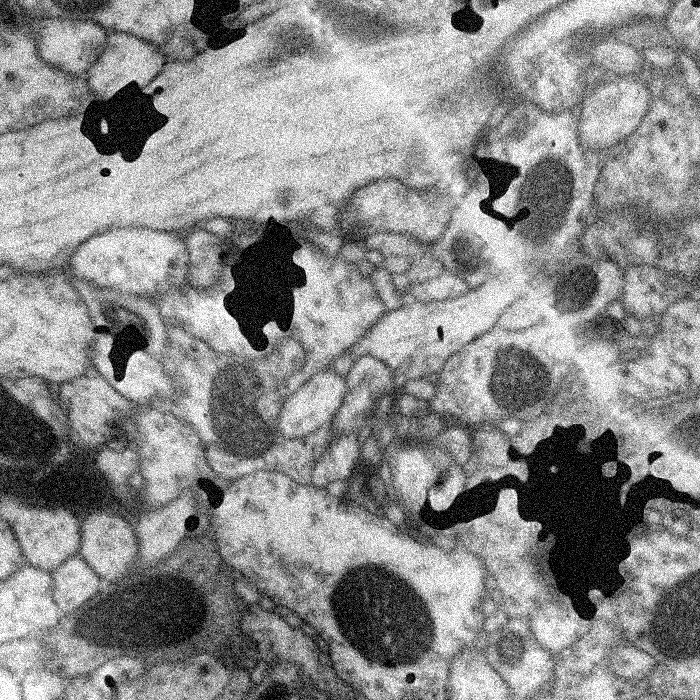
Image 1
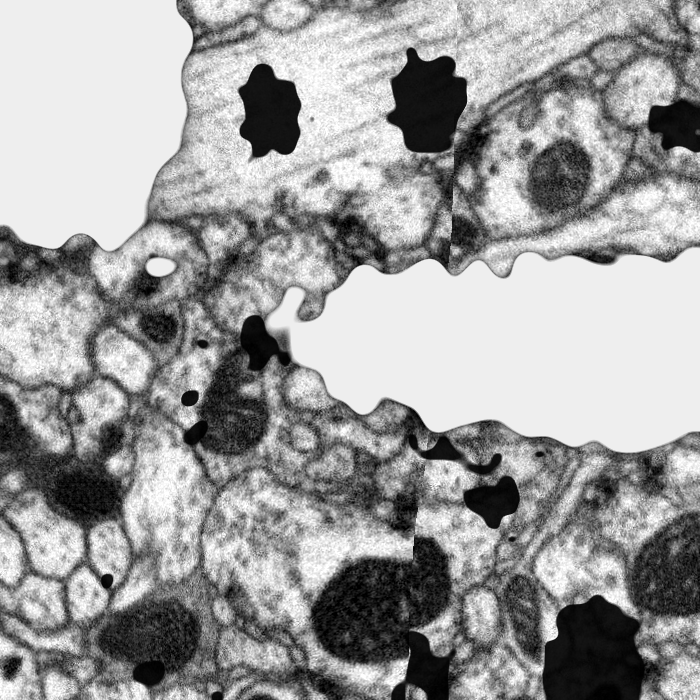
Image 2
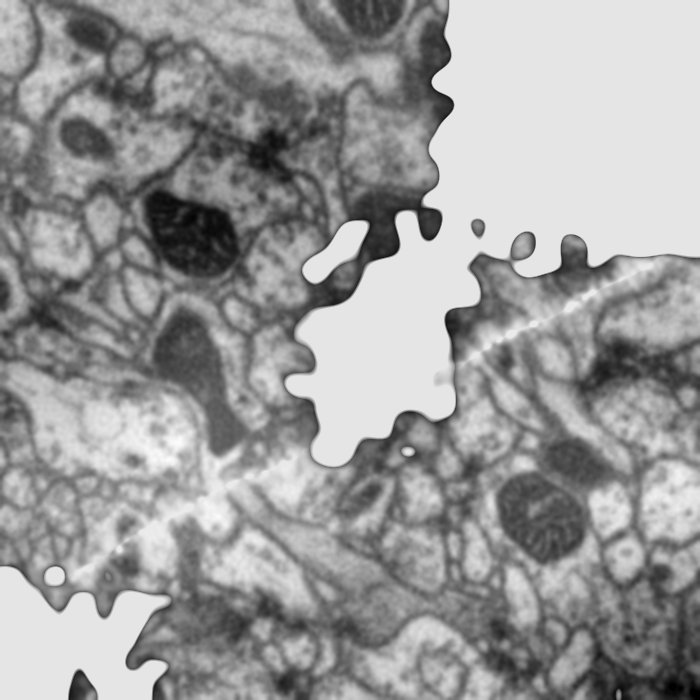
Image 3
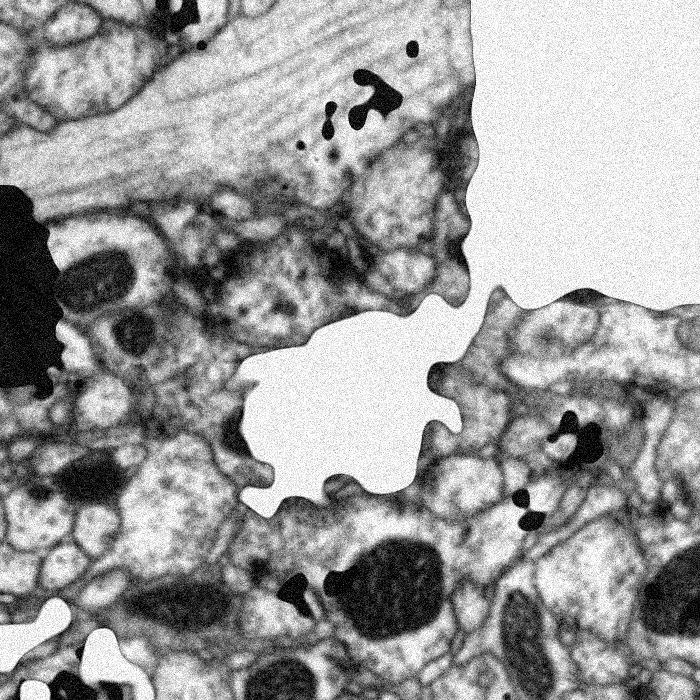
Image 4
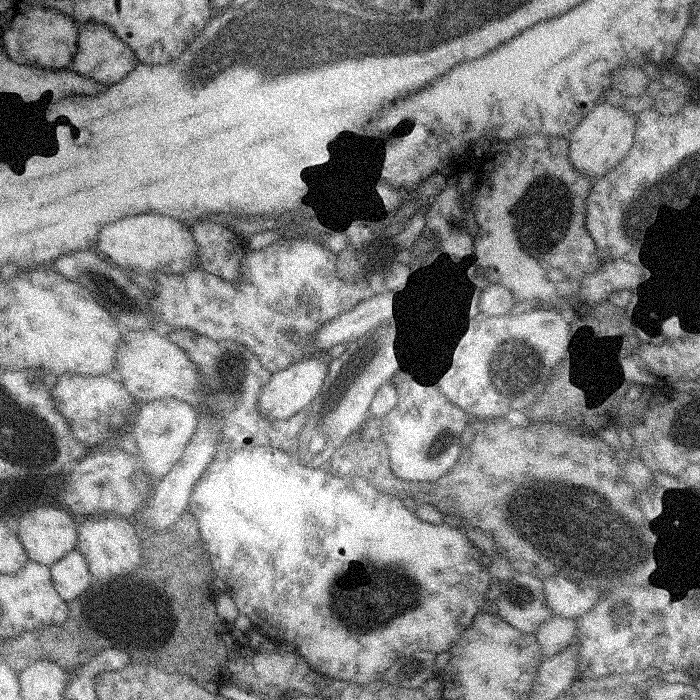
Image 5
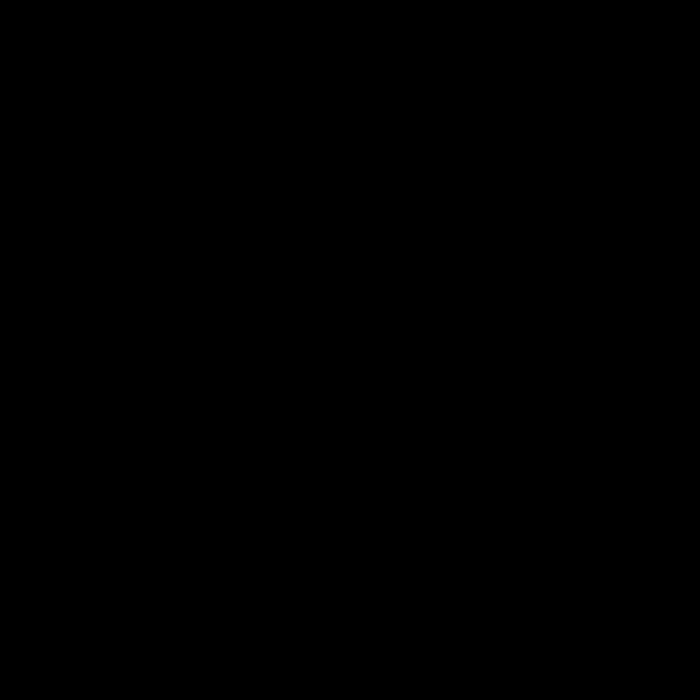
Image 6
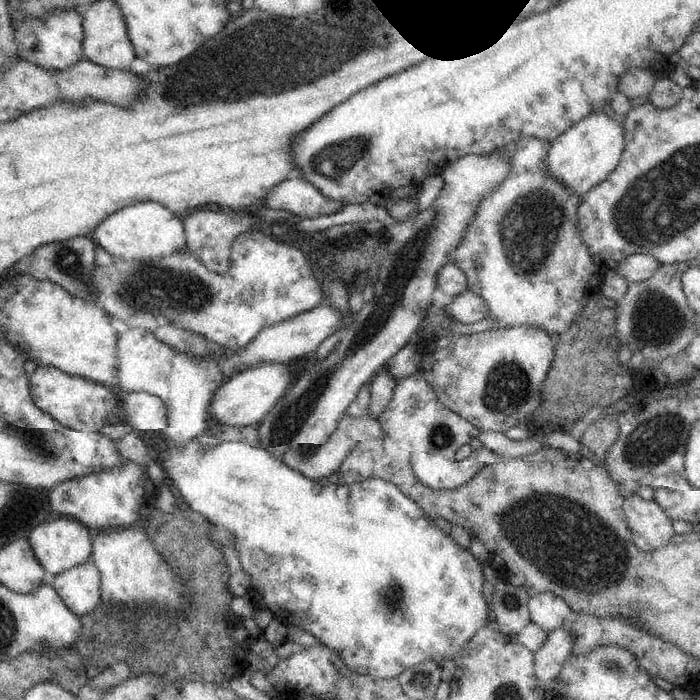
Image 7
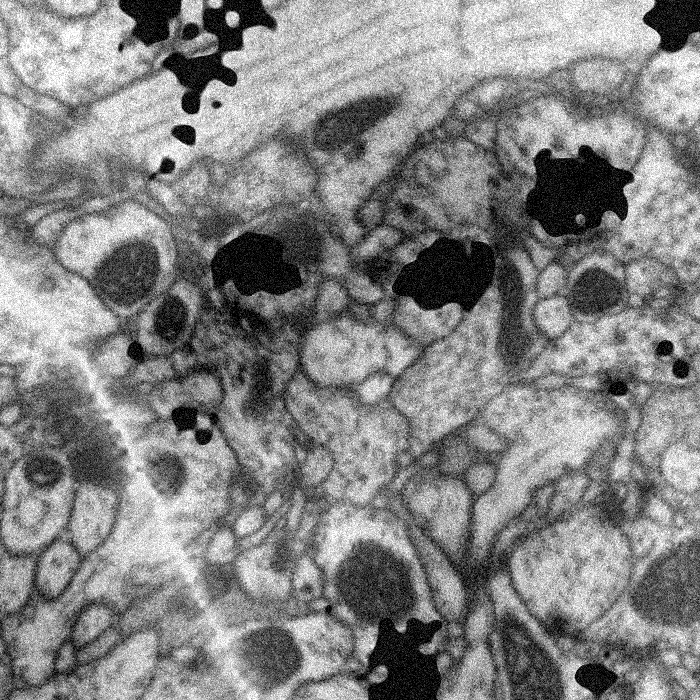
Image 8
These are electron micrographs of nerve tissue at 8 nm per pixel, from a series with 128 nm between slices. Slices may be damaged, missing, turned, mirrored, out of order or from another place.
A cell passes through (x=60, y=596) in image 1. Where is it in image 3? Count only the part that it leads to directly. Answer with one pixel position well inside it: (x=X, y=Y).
(x=626, y=558)

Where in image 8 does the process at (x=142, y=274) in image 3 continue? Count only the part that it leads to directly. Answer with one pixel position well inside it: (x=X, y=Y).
(x=552, y=315)

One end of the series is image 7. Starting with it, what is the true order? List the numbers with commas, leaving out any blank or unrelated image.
7, 5, 1, 2, 4, 8, 3

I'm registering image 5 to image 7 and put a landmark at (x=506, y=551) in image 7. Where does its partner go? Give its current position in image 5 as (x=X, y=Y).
(x=498, y=539)

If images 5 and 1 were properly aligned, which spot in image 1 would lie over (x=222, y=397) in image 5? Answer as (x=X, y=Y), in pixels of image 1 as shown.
(x=225, y=422)

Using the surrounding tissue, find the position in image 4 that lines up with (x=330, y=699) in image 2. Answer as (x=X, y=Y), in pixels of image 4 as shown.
(x=350, y=677)

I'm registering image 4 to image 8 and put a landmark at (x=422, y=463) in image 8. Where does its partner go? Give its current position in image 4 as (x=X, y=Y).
(x=463, y=463)

